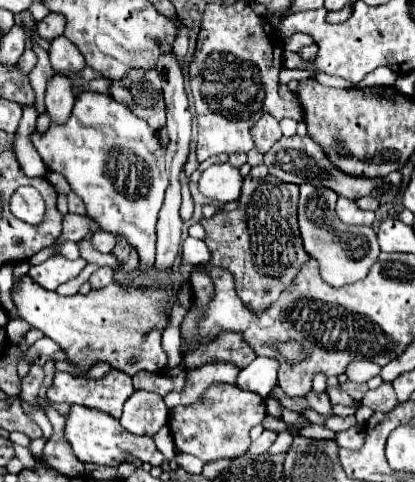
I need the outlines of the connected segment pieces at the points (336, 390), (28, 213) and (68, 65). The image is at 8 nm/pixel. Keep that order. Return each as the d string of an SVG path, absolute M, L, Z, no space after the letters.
M332 386L332 388L328 388L326 394L328 394L332 406L334 406L334 404L342 404L342 406L352 406L352 404L354 404L354 400L352 400L340 386Z
M22 186L14 192L10 198L10 210L18 219L31 224L37 225L42 222L45 213L45 202L38 194L38 190L30 186Z
M58 36L50 44L50 62L56 72L82 72L86 62L80 50L64 36Z

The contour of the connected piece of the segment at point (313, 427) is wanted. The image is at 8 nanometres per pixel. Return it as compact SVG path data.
M311 424L300 430L300 434L307 438L312 438L316 440L320 439L334 439L336 433L330 429L324 427L323 425Z

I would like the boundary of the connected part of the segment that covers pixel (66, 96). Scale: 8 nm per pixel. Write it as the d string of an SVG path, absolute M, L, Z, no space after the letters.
M56 74L48 82L46 90L46 112L54 124L66 124L70 118L72 106L74 106L74 92L72 92L72 82L66 76Z

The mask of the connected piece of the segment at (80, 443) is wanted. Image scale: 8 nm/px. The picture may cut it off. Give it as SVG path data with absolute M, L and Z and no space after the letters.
M72 406L70 414L66 416L66 438L72 444L72 450L80 462L92 462L100 466L118 466L128 460L128 456L148 462L152 466L162 466L164 456L156 448L154 440L150 436L136 436L126 432L120 422L112 416L106 416L104 412L94 412L92 408Z

